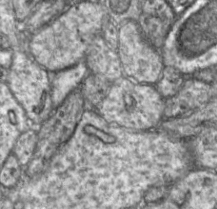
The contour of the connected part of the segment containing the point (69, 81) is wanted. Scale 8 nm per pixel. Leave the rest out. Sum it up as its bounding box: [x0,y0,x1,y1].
[49,60,89,109]

